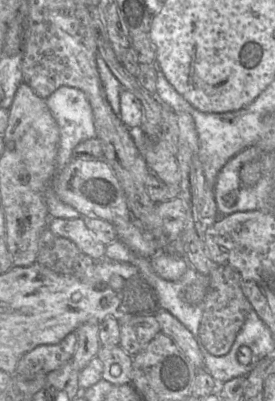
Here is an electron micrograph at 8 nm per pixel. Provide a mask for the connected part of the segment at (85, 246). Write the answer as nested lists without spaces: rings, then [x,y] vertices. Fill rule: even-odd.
[[[49,217],[48,228],[54,235],[71,240],[80,252],[94,260],[104,258],[106,245],[86,227],[83,217],[71,219]]]

